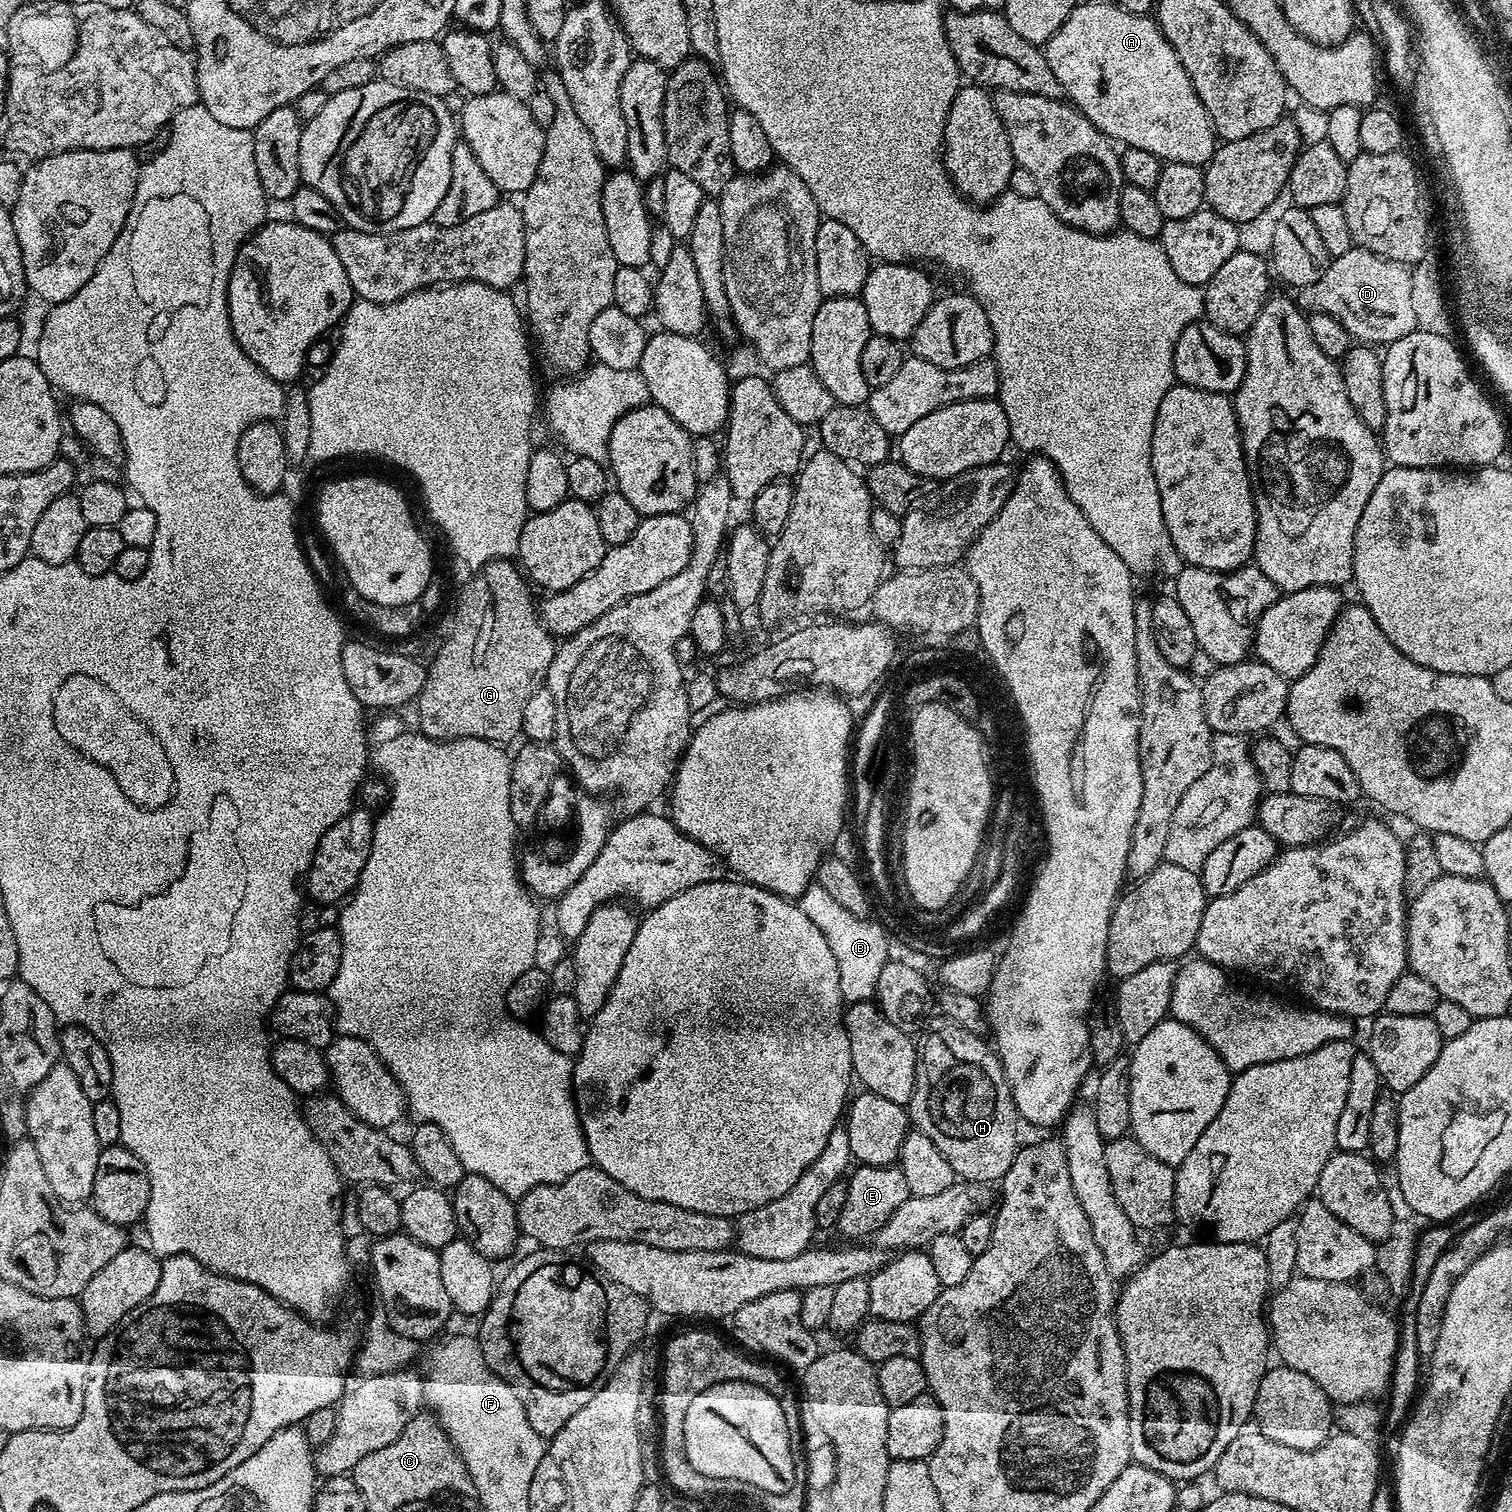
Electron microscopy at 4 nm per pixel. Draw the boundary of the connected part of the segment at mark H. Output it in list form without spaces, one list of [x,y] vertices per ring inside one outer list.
[[[948,1022],[945,1028],[936,1028],[924,1041],[919,1041],[916,1054],[916,1081],[914,1082],[914,1094],[912,1100],[906,1106],[911,1123],[915,1131],[926,1134],[934,1146],[950,1162],[950,1166],[955,1170],[957,1177],[961,1181],[979,1180],[981,1182],[999,1182],[1003,1180],[1006,1170],[1010,1170],[1010,1162],[1014,1162],[1018,1141],[1016,1141],[1016,1124],[1018,1125],[1018,1113],[1016,1104],[1012,1101],[1012,1087],[1008,1085],[1008,1079],[1004,1076],[1004,1065],[1000,1062],[1000,1057],[996,1055],[993,1047],[984,1036],[976,1036],[970,1030],[959,1028],[955,1022]]]

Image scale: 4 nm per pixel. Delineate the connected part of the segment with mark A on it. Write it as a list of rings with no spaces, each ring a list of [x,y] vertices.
[[[1080,2],[1042,49],[1055,77],[1064,87],[1065,97],[1109,140],[1121,140],[1121,145],[1129,148],[1150,150],[1150,154],[1162,162],[1203,166],[1216,153],[1218,137],[1212,120],[1206,114],[1174,46],[1170,46],[1151,15],[1135,16],[1114,2]]]

